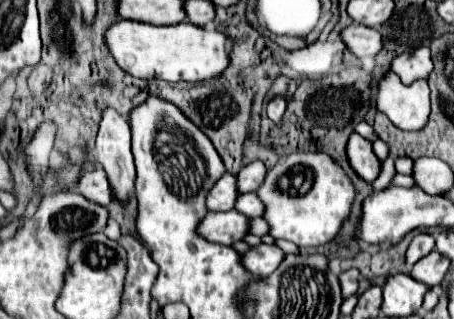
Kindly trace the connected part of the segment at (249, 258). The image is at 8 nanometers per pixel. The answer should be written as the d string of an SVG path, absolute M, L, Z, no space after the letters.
M261 244L261 246L251 248L251 252L245 254L245 266L253 274L265 278L265 276L273 274L281 266L283 258L285 258L285 252L279 246L275 246L275 244L271 244L271 246Z

